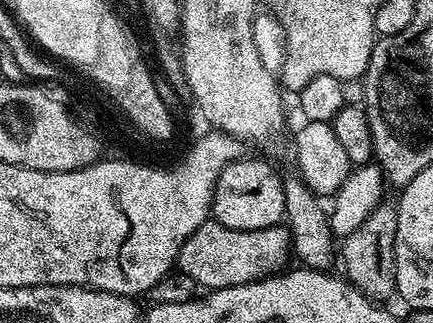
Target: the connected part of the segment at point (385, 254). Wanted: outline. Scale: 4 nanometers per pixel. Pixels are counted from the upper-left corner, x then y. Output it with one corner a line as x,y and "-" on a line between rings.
382,202
350,236
339,244
339,264
345,267
344,279
354,284
370,300
385,302
396,293
395,282
395,230
397,209
392,203

